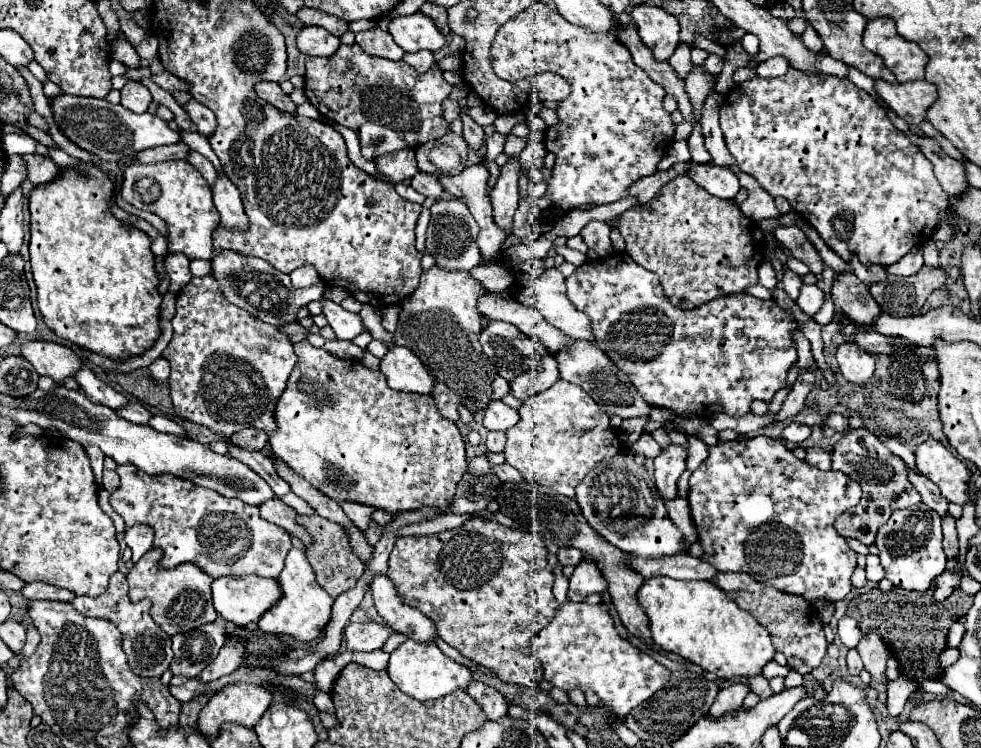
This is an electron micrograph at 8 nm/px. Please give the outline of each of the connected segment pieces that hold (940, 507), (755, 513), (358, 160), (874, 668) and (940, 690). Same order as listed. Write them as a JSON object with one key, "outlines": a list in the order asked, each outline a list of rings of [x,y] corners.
{"outlines":[[[[908,468],[908,478],[914,484],[914,488],[920,492],[924,504],[928,504],[940,516],[944,516],[948,512],[948,500],[940,494],[940,490],[936,488],[936,484],[930,478],[926,478],[924,474],[918,474],[918,472],[914,472],[910,468]]],[[[756,436],[756,438],[748,438],[748,440],[732,440],[732,442],[718,442],[714,446],[708,446],[708,458],[698,466],[698,470],[690,476],[690,494],[688,494],[688,502],[690,502],[690,514],[692,520],[698,528],[698,538],[704,544],[704,560],[708,564],[714,564],[714,568],[718,568],[720,572],[746,572],[750,576],[754,576],[754,580],[766,584],[766,586],[774,586],[778,590],[790,592],[790,594],[800,594],[806,596],[808,602],[814,602],[816,598],[826,598],[830,602],[842,600],[848,592],[850,592],[850,576],[856,568],[856,552],[852,552],[846,544],[846,540],[834,530],[834,520],[846,512],[848,508],[856,506],[858,500],[862,496],[862,490],[858,486],[858,482],[850,480],[844,472],[836,472],[836,470],[818,470],[814,466],[808,466],[806,462],[798,460],[790,448],[786,448],[786,444],[782,440],[774,440],[774,438],[766,438],[766,436]]],[[[334,124],[334,128],[344,136],[346,146],[348,146],[348,156],[350,156],[350,160],[352,160],[354,164],[362,164],[364,156],[360,156],[360,142],[358,142],[358,136],[356,136],[350,128],[346,128],[346,126]]],[[[874,634],[862,636],[862,640],[858,642],[856,650],[860,652],[864,668],[872,674],[872,678],[876,682],[888,682],[888,678],[886,678],[886,666],[888,666],[890,652],[884,646],[882,638],[874,636]]],[[[924,680],[924,682],[919,682],[918,687],[924,693],[941,695],[941,696],[950,696],[951,689],[943,684],[940,680]]]]}

